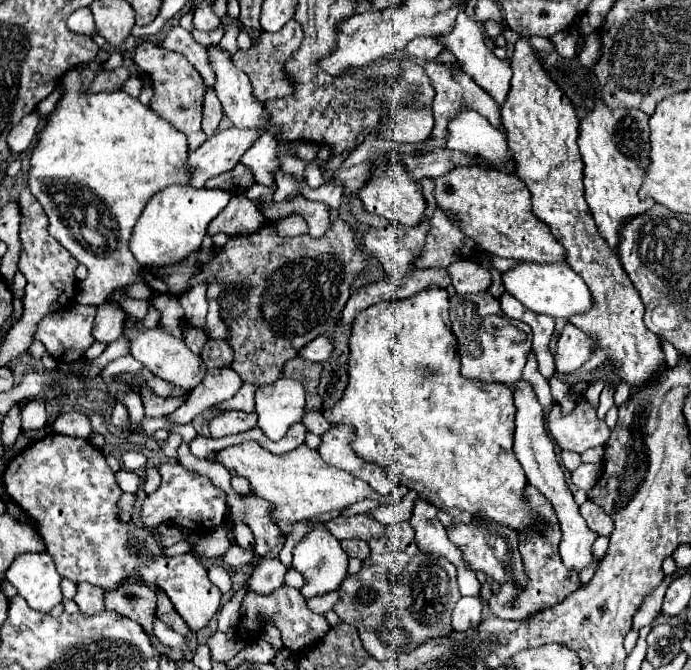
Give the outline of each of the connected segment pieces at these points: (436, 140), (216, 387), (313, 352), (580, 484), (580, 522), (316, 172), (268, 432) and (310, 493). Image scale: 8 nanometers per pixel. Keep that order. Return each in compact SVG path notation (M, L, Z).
M427 64L425 66L425 72L427 76L431 78L433 86L435 86L435 100L433 100L433 116L435 116L435 128L433 128L433 134L425 140L425 148L423 150L417 150L415 154L425 154L425 150L435 150L435 148L445 148L445 138L447 138L447 122L451 122L457 114L461 114L461 110L473 110L473 112L479 112L483 114L497 130L505 132L505 126L501 124L501 108L497 106L497 102L493 102L493 98L489 98L489 94L485 94L485 90L481 90L467 74L461 74L457 70L453 70L451 66L435 66L435 64Z
M233 368L209 370L205 380L189 394L189 400L181 408L177 408L173 414L167 416L143 418L141 426L147 432L147 436L151 436L159 428L171 432L173 426L189 424L197 414L209 410L213 404L229 400L241 388L241 384L243 382Z
M321 336L321 338L315 338L313 342L309 342L305 348L301 348L299 356L311 360L311 362L327 362L329 358L333 358L335 354L335 348L333 348L333 340L329 336Z
M581 464L577 470L571 472L571 480L575 488L589 492L595 486L597 476L601 476L601 464Z
M519 380L513 394L515 394L515 408L517 408L513 452L515 452L517 460L521 462L529 484L535 486L535 488L553 504L553 508L555 508L555 514L557 514L557 520L559 520L559 526L561 526L561 532L563 532L563 538L561 538L561 544L559 544L563 564L569 566L571 570L577 570L577 572L579 572L579 570L591 566L593 562L597 562L597 558L595 558L595 554L593 554L593 542L595 542L599 536L593 534L591 530L587 530L589 526L585 526L585 520L583 520L583 516L579 514L579 506L575 504L573 492L571 492L571 488L567 486L565 474L563 474L563 470L561 470L561 466L559 466L559 462L557 462L553 438L551 438L551 436L547 434L547 430L545 430L543 408L541 408L541 404L539 404L537 398L535 398L533 388L531 388L525 380Z
M311 164L309 168L305 168L305 182L311 186L311 188L319 188L323 184L323 178L321 178L321 170L317 164Z
M279 378L269 386L257 386L255 412L259 416L257 426L263 434L277 442L285 436L291 424L301 422L305 412L303 384L289 378Z
M243 442L221 450L217 454L217 460L221 460L227 468L233 468L239 476L245 476L251 482L251 490L255 496L275 504L277 522L299 522L305 518L315 518L333 510L343 510L365 498L371 498L385 506L397 504L403 498L399 494L381 496L373 492L373 488L365 480L359 480L345 470L329 466L319 456L319 452L311 450L307 444L301 444L285 454L273 454L259 446L257 442Z

